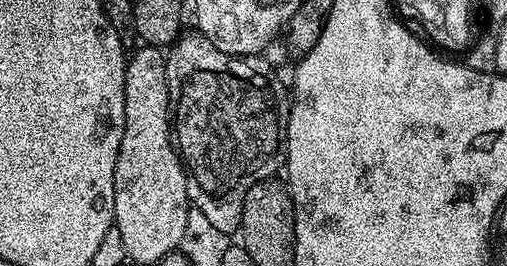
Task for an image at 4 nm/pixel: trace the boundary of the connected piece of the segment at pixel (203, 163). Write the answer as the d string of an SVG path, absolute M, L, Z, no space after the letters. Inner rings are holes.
M200 32L182 33L181 37L168 47L167 57L165 59L165 75L167 76L167 88L169 89L169 104L171 107L171 130L175 135L175 145L177 152L181 156L181 165L185 168L185 179L187 180L187 196L192 208L198 209L211 220L215 227L228 236L238 233L241 225L241 213L243 212L243 200L247 196L247 192L256 182L264 182L272 179L273 174L282 169L283 159L285 157L285 133L287 132L287 120L289 119L289 103L290 95L287 93L287 86L277 79L277 74L264 62L261 56L238 56L228 54L219 48L215 48L215 44L211 44L211 40L207 40L207 36Z

